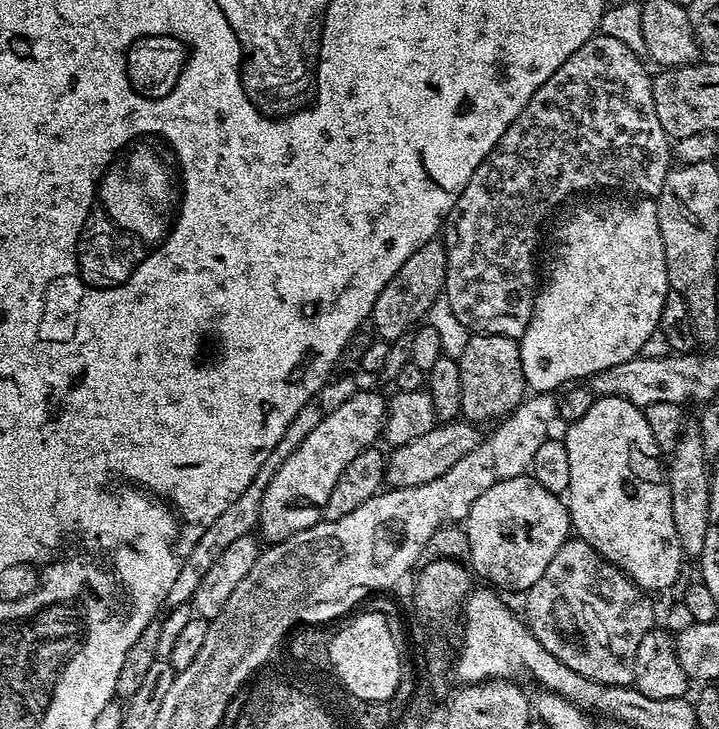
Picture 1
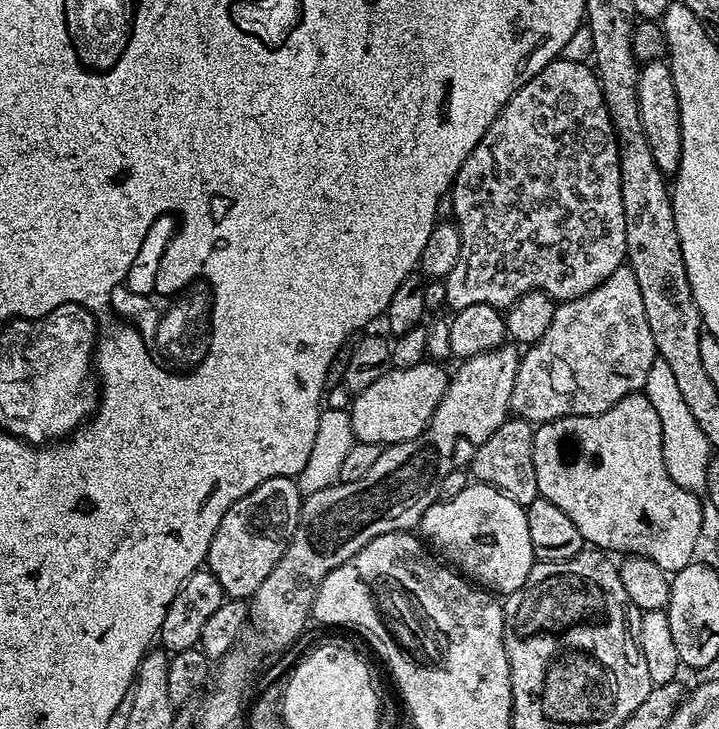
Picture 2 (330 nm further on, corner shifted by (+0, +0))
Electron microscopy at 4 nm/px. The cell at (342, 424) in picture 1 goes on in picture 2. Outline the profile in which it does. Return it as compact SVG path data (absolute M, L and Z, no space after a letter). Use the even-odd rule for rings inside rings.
M425 362L409 368L392 368L384 372L382 378L378 378L378 382L370 382L370 386L366 386L366 390L355 393L353 400L356 401L350 404L350 411L357 441L362 444L387 446L401 444L422 434L422 430L428 427L438 402L442 402L442 394L448 388L449 373L447 371L444 373L440 368L443 367L436 362Z

